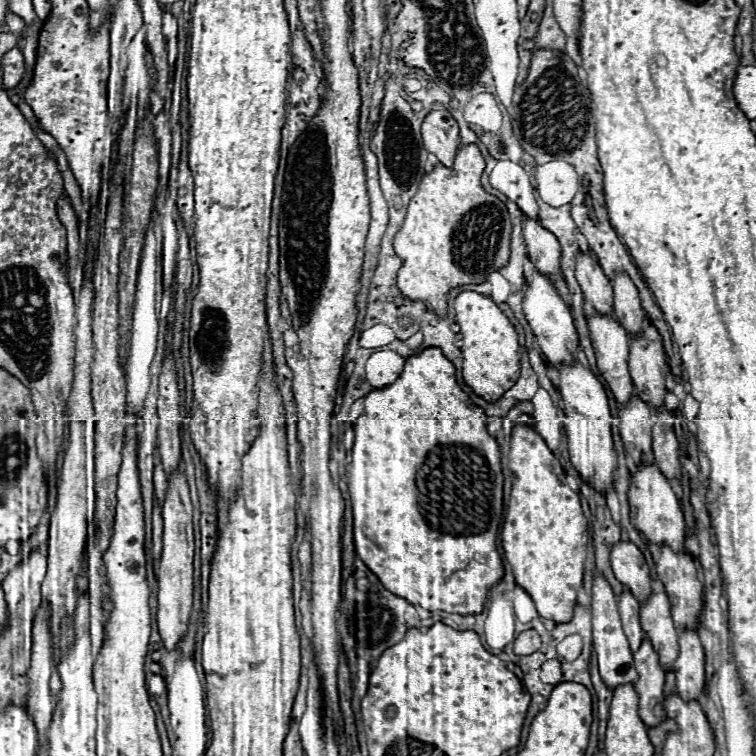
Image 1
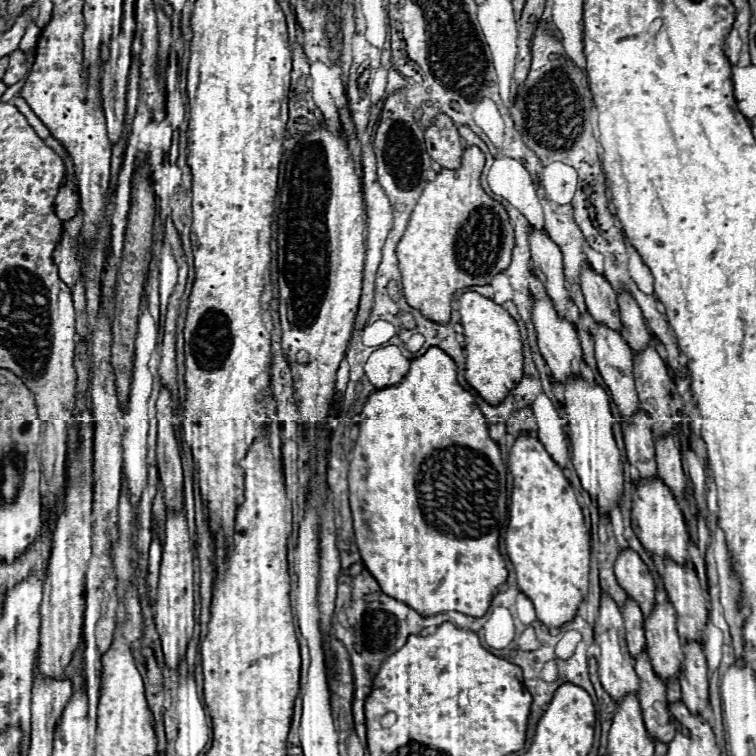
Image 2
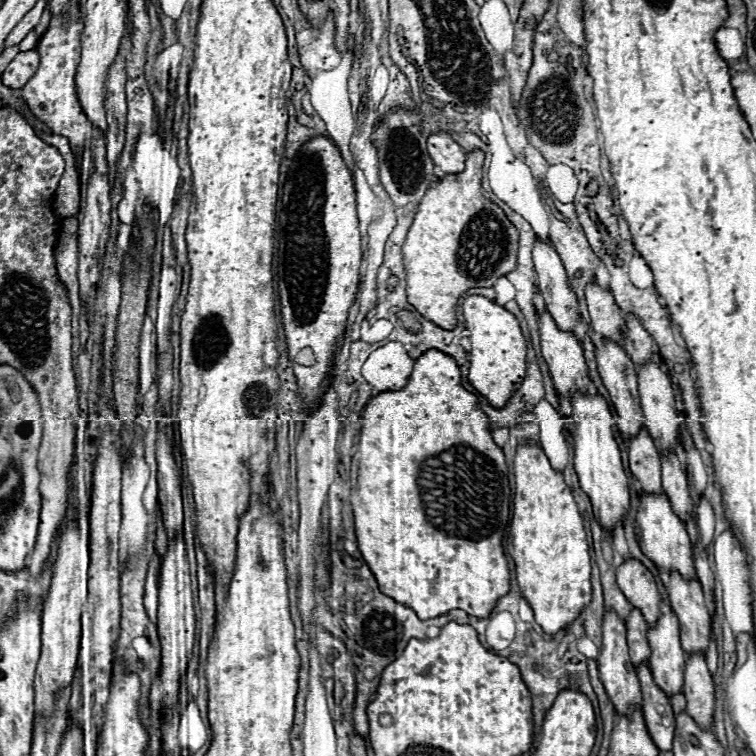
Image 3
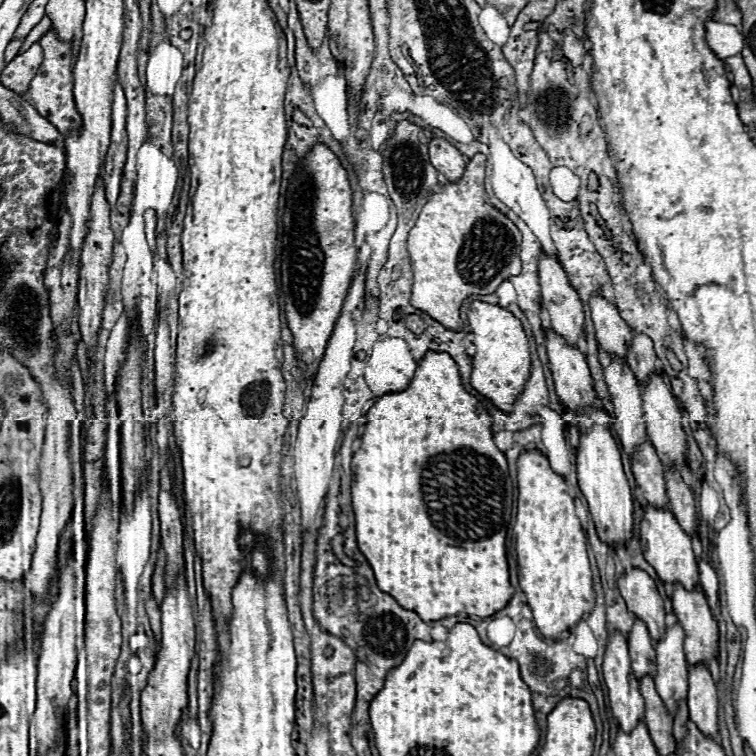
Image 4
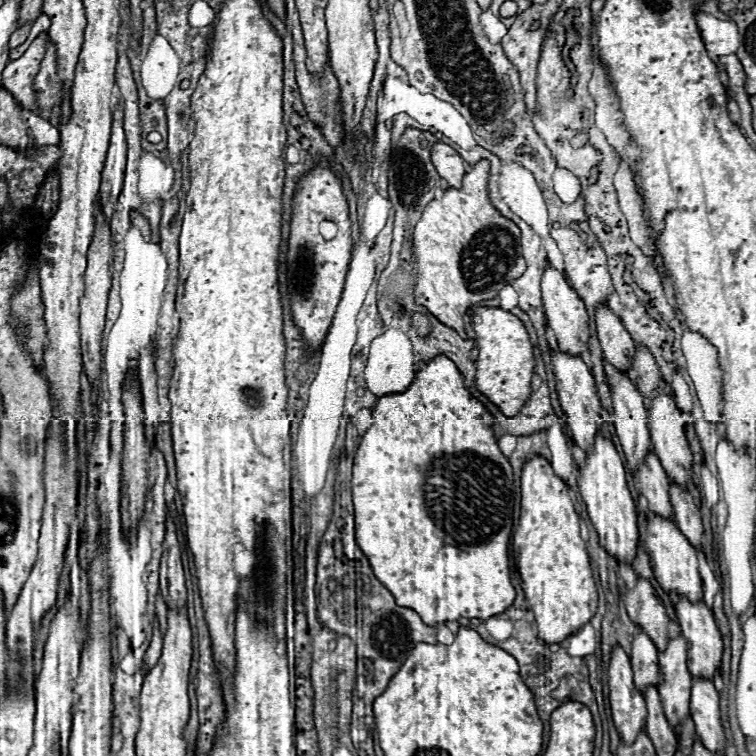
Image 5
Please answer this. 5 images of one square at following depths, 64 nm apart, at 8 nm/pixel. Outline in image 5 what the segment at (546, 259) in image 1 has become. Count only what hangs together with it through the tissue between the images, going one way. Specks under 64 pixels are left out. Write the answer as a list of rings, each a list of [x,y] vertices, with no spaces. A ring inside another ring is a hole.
[[[546,266],[542,274],[542,302],[544,302],[548,326],[554,330],[560,350],[572,356],[582,354],[582,350],[588,346],[588,314],[584,310],[584,302],[578,298],[578,294],[562,276],[562,272],[558,272],[552,266]]]

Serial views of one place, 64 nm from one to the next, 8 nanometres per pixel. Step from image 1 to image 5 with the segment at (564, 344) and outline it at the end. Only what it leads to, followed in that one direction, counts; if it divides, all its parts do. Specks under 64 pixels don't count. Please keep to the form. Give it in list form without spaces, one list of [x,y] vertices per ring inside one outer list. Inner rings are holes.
[[[558,346],[552,348],[552,364],[554,364],[554,376],[556,376],[556,392],[560,398],[560,406],[566,412],[568,426],[572,430],[572,438],[586,452],[592,446],[594,436],[600,432],[600,426],[602,426],[600,400],[596,394],[594,376],[590,374],[588,366],[582,362],[580,356],[570,356],[570,354],[562,352]]]

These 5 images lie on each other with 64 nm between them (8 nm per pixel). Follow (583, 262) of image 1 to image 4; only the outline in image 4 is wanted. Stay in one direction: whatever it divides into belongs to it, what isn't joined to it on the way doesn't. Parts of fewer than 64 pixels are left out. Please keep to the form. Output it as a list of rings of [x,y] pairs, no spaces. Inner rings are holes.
[[[592,294],[588,304],[592,312],[592,322],[596,326],[596,338],[602,344],[602,348],[610,354],[626,358],[626,352],[632,344],[632,330],[620,318],[618,308],[600,294]]]

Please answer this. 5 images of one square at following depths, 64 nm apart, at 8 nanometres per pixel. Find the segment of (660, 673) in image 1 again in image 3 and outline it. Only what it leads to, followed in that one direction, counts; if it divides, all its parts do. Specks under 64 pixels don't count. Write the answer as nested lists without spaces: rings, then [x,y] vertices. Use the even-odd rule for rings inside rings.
[[[646,664],[638,666],[638,676],[642,684],[642,712],[648,732],[660,750],[670,750],[674,736],[674,714],[668,696],[654,684],[652,672]]]

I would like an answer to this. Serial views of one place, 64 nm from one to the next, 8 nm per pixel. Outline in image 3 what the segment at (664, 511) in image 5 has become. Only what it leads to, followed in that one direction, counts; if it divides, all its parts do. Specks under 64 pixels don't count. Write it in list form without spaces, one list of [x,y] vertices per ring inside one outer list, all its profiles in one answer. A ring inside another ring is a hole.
[[[646,426],[628,440],[628,460],[632,474],[642,482],[646,492],[662,492],[660,486],[660,454]]]

